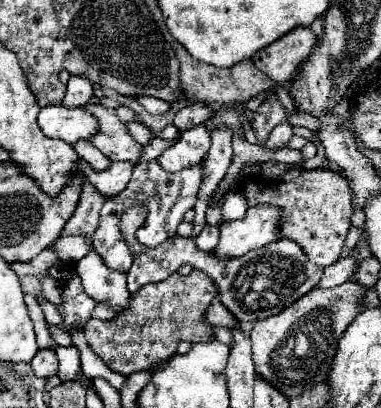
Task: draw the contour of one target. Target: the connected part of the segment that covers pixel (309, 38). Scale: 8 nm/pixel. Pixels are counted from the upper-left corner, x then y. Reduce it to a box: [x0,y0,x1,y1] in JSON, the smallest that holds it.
[253,28,317,84]

